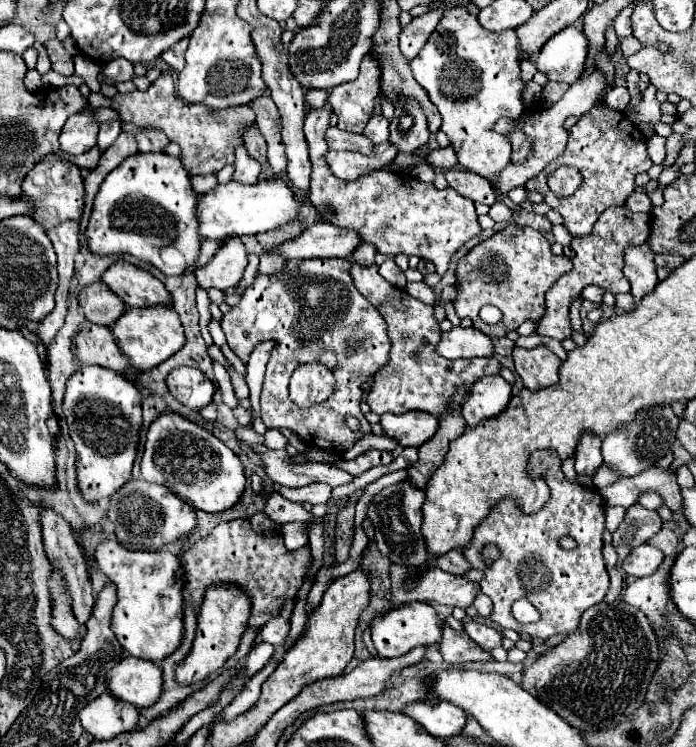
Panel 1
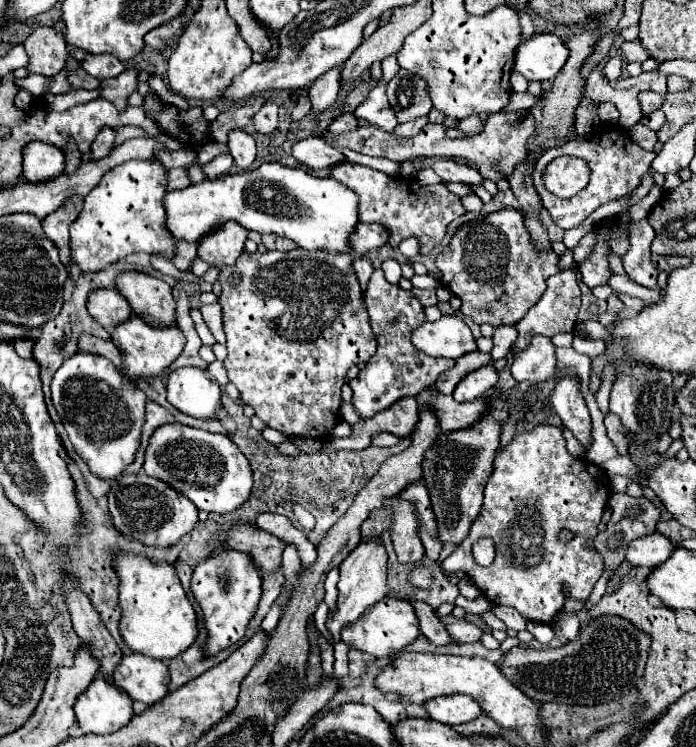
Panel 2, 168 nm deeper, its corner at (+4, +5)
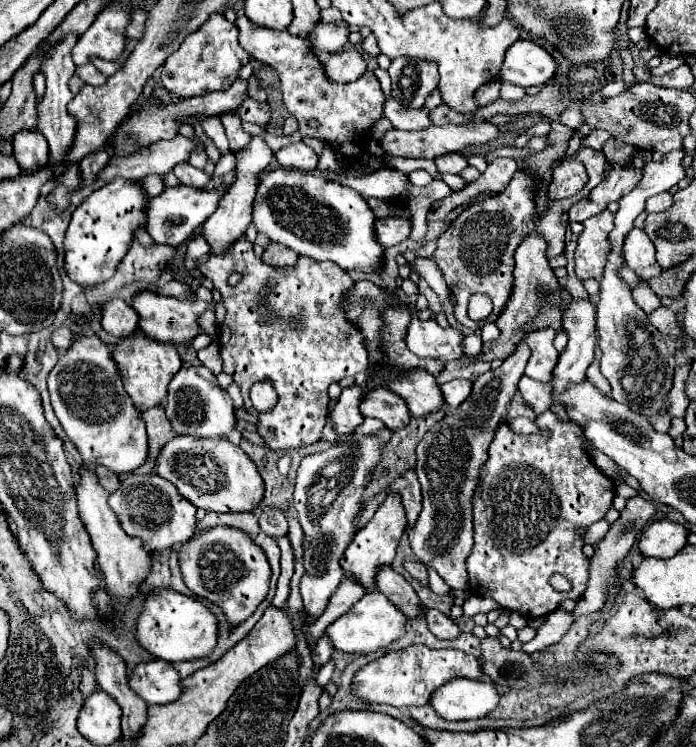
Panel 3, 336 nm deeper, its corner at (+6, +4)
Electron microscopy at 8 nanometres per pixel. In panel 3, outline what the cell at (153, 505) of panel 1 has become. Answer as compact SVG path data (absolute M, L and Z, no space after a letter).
M158 475L128 477L128 483L122 483L120 489L110 495L108 503L120 515L124 531L132 537L140 537L148 545L148 551L186 543L196 533L196 507L184 499L170 481Z

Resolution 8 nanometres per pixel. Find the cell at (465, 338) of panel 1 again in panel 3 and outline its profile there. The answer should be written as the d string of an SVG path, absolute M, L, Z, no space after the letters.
M408 305L410 309L410 325L404 337L406 347L418 355L420 359L438 359L438 361L452 361L462 357L462 339L464 335L454 329L442 329L434 319L422 321L418 317L416 305Z

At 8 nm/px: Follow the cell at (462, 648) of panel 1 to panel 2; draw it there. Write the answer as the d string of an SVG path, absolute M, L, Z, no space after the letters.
M410 600L412 606L416 608L416 614L418 614L418 620L420 620L420 628L422 628L422 634L434 644L434 646L448 646L454 642L454 638L448 634L448 630L444 628L444 622L436 616L436 612L424 604L424 602L418 602L418 600Z

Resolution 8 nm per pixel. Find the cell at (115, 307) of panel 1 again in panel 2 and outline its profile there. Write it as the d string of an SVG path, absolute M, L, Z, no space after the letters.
M116 288L92 290L86 306L88 306L88 312L92 314L92 318L98 324L102 324L106 330L110 330L112 326L116 326L132 316L132 308L130 308L128 300Z

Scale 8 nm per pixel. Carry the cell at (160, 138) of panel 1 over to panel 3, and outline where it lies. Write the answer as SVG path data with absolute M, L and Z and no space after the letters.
M178 163L178 167L174 167L174 175L180 179L182 185L188 185L194 189L204 189L210 183L210 177L204 171L194 169L190 163Z

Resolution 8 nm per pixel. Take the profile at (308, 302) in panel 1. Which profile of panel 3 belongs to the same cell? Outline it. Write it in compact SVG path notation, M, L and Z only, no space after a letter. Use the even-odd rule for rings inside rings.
M240 237L224 253L210 253L208 261L200 265L200 273L212 279L214 287L224 297L226 317L220 325L220 349L224 359L224 373L232 375L234 381L240 385L246 411L258 417L256 431L264 439L264 445L274 451L284 451L284 449L312 445L314 441L318 441L326 425L330 383L336 383L348 375L356 375L368 369L368 355L366 349L362 347L362 335L346 321L346 315L342 311L342 297L354 283L350 275L330 261L316 263L310 257L300 257L294 267L278 271L262 263L262 259L254 255L252 243L246 237ZM234 271L238 271L242 279L236 287L230 287L228 277ZM266 377L274 381L274 389L278 391L278 405L268 413L258 413L250 403L248 391L252 383Z

